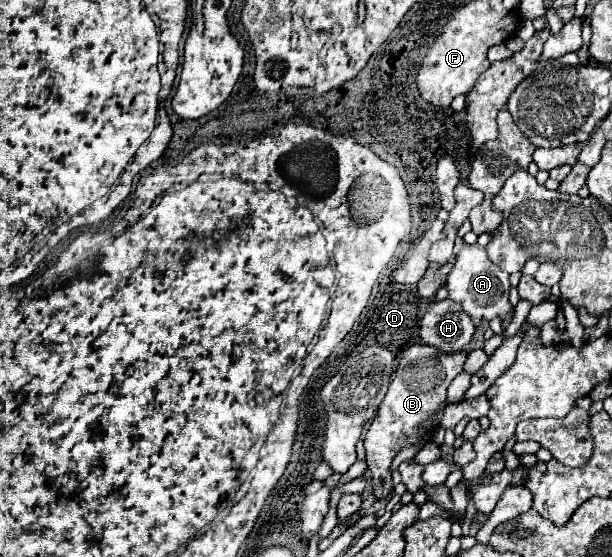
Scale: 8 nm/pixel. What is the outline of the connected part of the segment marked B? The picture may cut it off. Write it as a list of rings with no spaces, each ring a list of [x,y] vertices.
[[[414,344],[402,352],[398,368],[394,372],[394,380],[388,386],[386,398],[378,408],[376,418],[372,420],[366,438],[366,464],[372,472],[372,494],[382,500],[392,492],[392,460],[394,456],[408,448],[418,446],[420,442],[432,440],[434,430],[440,426],[444,416],[448,384],[462,372],[467,352],[444,354],[432,346]]]

